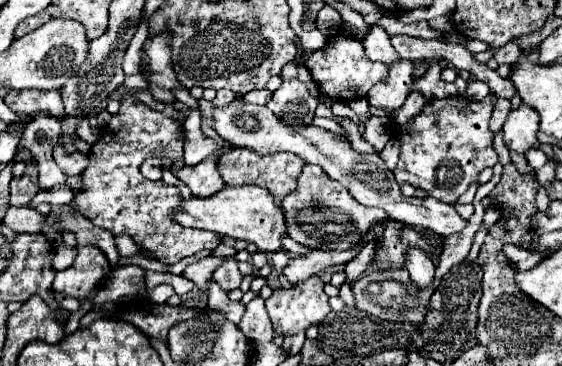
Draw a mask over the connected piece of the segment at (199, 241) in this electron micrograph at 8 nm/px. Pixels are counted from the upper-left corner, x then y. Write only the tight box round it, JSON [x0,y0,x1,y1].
[72,97,222,265]

